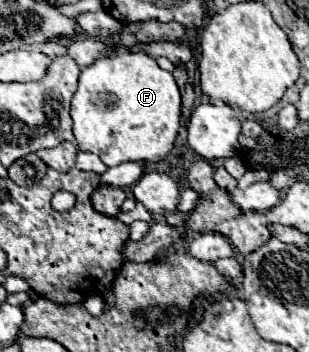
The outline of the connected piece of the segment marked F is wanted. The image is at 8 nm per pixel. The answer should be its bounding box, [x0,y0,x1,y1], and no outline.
[71,51,181,167]

